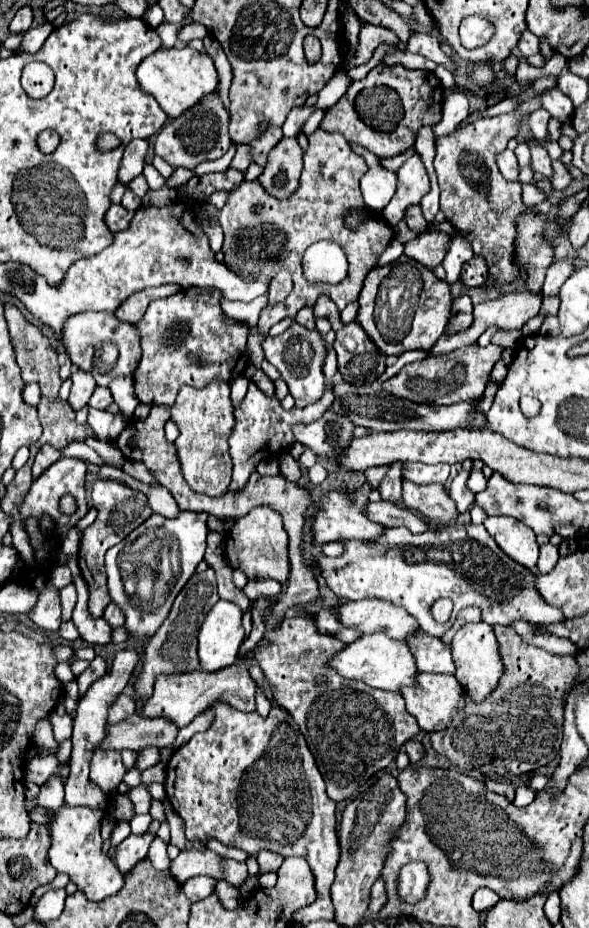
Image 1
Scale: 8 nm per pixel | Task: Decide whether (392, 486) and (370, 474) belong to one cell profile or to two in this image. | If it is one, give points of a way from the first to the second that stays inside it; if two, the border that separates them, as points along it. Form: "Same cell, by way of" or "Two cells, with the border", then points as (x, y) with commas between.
Two cells, with the border (377, 489), (384, 476), (386, 476), (386, 472), (390, 469), (390, 465)

